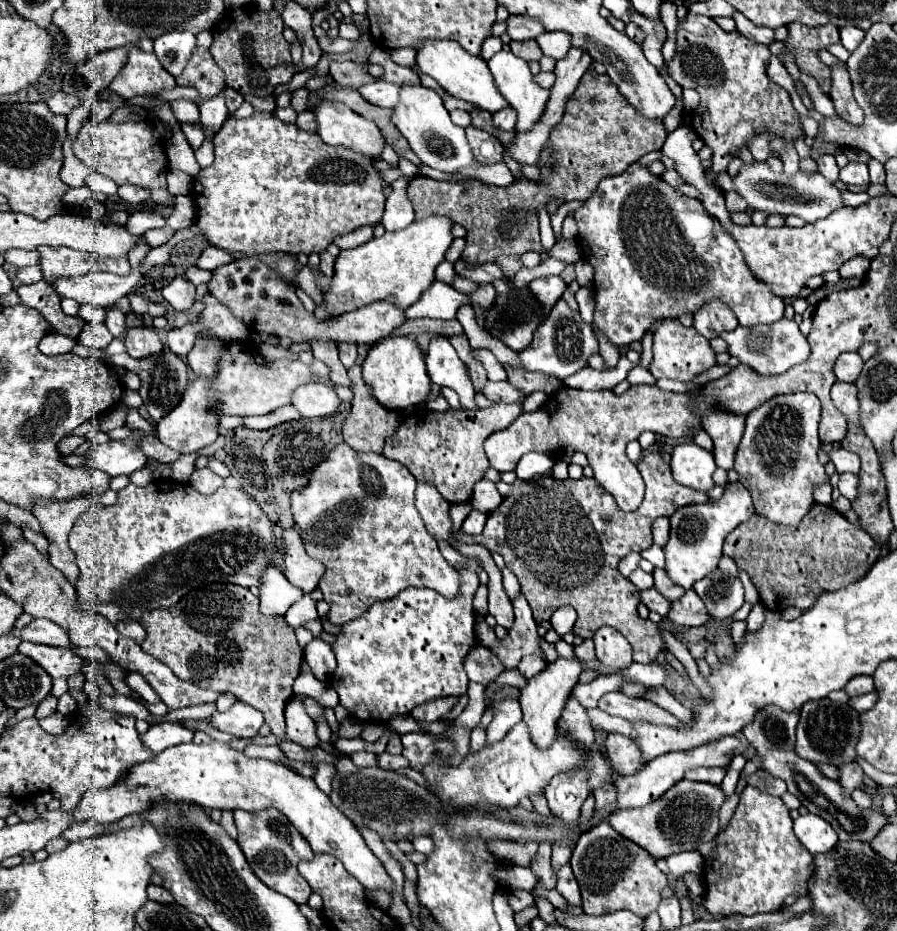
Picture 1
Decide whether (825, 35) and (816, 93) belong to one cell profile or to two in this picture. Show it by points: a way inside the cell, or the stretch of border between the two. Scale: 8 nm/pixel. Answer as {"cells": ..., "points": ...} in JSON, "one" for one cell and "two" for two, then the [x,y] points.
{"cells":"two","points":[[801,71],[807,72],[808,74],[810,74],[810,76],[815,77],[815,79],[821,84],[821,87],[825,90],[825,93],[828,93]]}

